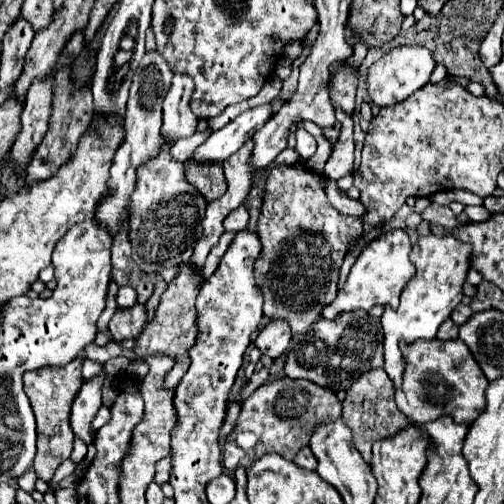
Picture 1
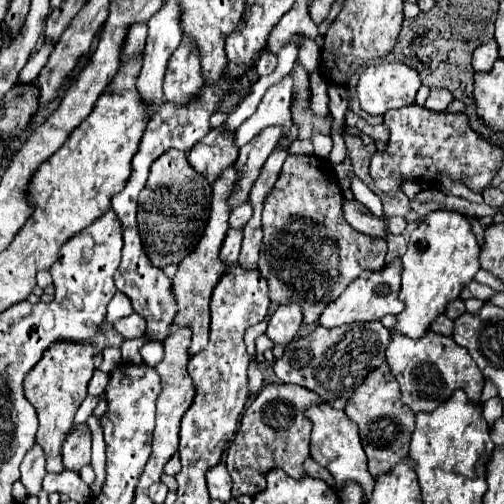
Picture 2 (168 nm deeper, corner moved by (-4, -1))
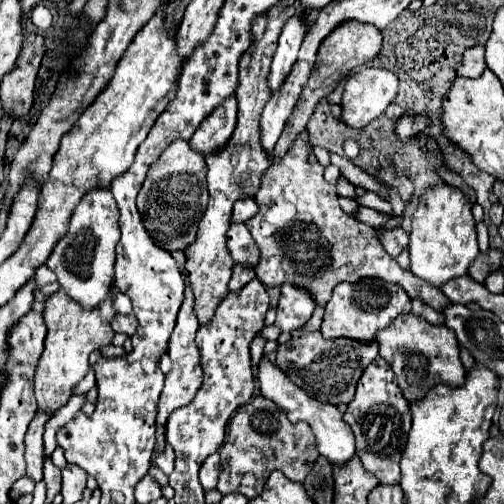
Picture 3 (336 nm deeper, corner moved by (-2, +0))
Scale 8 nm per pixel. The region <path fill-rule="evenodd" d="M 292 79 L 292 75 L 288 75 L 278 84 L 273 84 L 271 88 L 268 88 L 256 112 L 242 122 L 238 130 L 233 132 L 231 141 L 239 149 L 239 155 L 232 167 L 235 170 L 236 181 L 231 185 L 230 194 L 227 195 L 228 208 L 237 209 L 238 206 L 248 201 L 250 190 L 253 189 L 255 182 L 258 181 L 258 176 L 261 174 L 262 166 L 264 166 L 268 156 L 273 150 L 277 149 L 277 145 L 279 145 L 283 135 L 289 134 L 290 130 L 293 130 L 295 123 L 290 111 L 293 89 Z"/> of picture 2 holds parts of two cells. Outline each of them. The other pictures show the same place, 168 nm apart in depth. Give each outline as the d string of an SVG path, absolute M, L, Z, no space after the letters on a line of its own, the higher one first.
M288 75L278 84L273 84L271 88L268 88L256 112L233 132L231 141L237 149L242 149L242 146L248 144L254 135L262 133L262 130L270 126L279 126L283 135L289 134L290 130L293 130L295 123L290 111L292 79L292 75Z
M270 126L262 130L262 133L254 135L248 144L239 149L238 158L232 167L235 170L236 181L231 185L230 194L227 195L228 208L237 209L248 201L250 190L258 181L262 166L270 153L277 149L282 137L283 131L279 126Z

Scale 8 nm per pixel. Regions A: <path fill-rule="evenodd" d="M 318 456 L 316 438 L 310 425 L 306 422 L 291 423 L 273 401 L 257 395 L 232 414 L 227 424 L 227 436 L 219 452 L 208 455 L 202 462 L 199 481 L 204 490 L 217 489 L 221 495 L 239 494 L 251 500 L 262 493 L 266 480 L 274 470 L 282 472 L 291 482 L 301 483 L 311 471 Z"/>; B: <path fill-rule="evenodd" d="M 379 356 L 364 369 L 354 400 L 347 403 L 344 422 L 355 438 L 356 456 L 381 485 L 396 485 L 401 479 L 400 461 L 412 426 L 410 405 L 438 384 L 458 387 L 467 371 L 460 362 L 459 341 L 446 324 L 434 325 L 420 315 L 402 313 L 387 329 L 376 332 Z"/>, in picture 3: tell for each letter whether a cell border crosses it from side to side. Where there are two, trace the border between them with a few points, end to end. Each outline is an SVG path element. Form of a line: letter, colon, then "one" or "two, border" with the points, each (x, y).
A: two, border (219, 452), (220, 470), (217, 478), (217, 488)
B: two, border (378, 356), (381, 356), (389, 364), (400, 392), (410, 403)

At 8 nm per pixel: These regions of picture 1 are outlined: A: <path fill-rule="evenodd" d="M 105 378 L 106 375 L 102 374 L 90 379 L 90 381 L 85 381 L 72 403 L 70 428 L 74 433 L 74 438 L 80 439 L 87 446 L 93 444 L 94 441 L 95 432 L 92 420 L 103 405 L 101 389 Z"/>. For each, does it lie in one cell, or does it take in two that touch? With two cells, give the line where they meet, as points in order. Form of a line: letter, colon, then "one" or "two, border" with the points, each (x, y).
A: one

